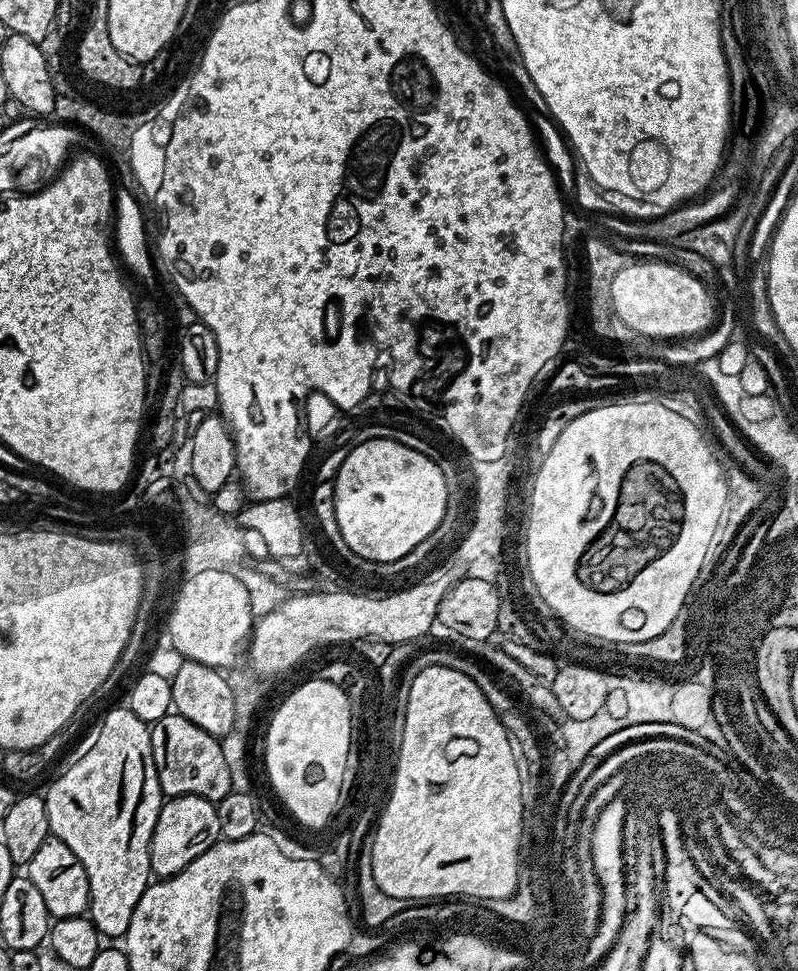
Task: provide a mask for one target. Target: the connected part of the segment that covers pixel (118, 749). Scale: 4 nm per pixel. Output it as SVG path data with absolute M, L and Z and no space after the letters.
M127 706L112 708L104 716L96 741L49 786L44 796L51 835L57 836L82 862L88 875L90 919L101 937L127 937L130 918L148 888L152 867L152 836L160 813L162 793L152 753L152 730Z

